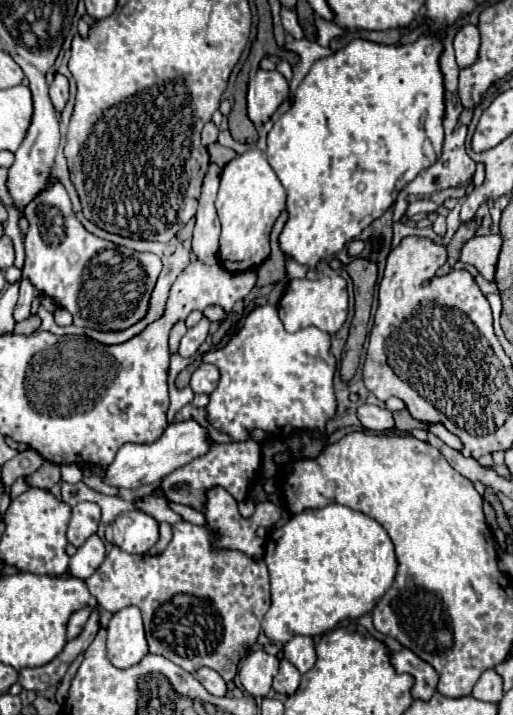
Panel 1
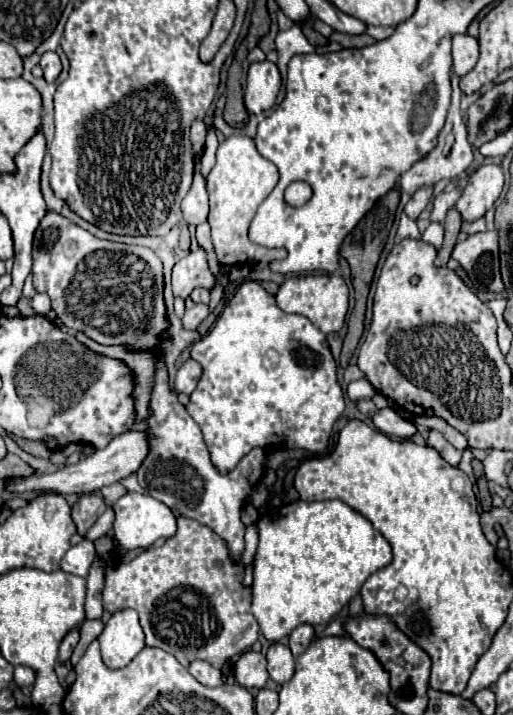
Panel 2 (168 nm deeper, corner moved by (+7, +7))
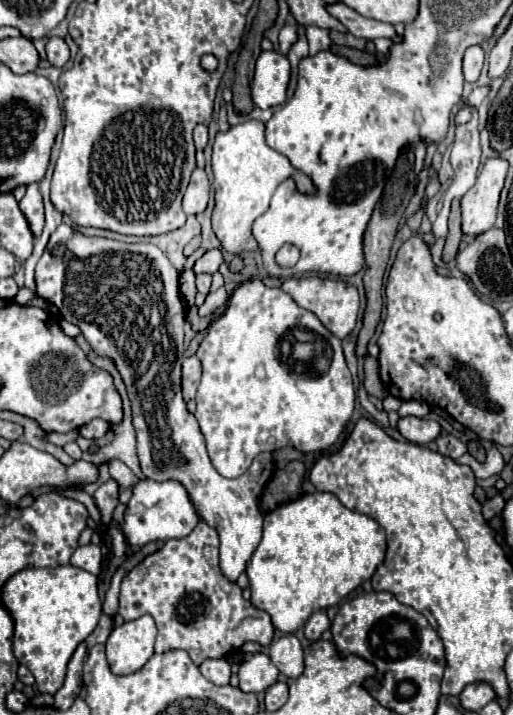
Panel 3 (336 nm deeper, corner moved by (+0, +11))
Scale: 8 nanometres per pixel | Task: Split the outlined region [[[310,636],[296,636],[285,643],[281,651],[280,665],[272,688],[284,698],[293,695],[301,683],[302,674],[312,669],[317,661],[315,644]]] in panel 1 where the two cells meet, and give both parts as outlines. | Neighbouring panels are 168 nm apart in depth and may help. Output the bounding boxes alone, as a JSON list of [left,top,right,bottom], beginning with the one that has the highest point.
[[281,636,317,673],[272,657,302,698]]

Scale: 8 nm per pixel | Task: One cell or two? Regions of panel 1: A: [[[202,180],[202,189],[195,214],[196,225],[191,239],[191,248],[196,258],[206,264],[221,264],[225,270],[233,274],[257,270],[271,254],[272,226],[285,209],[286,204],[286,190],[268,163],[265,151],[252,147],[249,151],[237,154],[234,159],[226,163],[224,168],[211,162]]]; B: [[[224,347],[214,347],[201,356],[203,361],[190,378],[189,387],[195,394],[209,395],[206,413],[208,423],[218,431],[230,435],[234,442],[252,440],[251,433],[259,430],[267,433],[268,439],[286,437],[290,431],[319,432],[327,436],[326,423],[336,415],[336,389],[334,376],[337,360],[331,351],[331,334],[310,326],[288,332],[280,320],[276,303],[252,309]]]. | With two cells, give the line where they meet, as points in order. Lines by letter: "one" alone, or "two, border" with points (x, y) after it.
A: two, border (222, 168), (214, 199), (216, 214), (220, 223), (217, 249), (219, 263)
B: two, border (203, 363), (211, 363), (219, 372), (219, 380), (209, 393), (209, 396)

